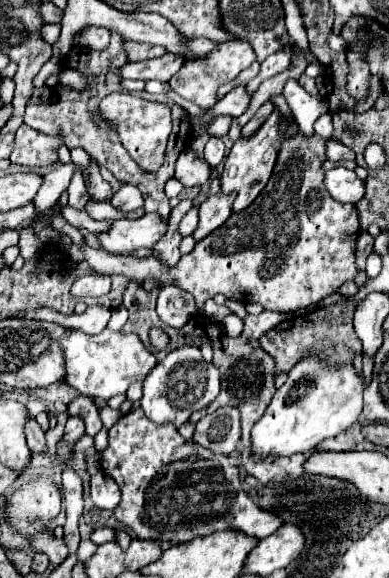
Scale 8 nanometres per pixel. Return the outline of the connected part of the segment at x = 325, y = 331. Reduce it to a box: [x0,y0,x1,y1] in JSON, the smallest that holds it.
[259,302,361,372]

